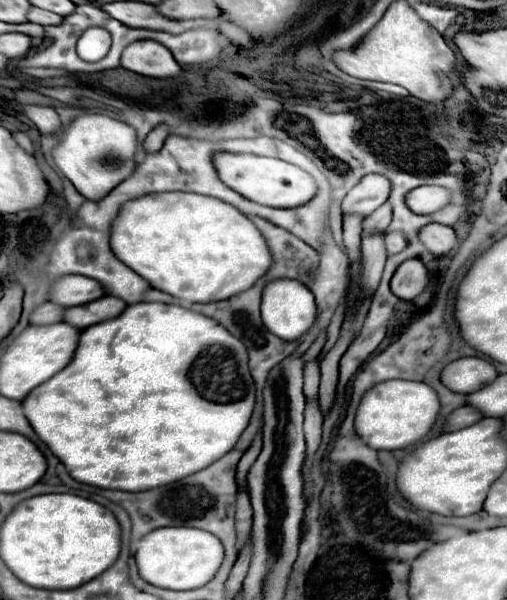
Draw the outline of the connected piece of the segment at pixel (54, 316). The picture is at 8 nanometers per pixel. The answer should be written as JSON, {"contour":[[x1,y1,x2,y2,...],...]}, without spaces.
{"contour":[[44,302,40,306,36,306,30,314,30,324,54,324,62,320,62,306,52,304,52,302]]}

